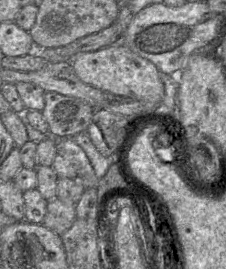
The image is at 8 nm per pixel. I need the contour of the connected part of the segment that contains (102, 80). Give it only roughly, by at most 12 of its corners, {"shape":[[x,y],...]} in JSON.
{"shape":[[120,42],[76,54],[81,81],[160,104],[159,69]]}

